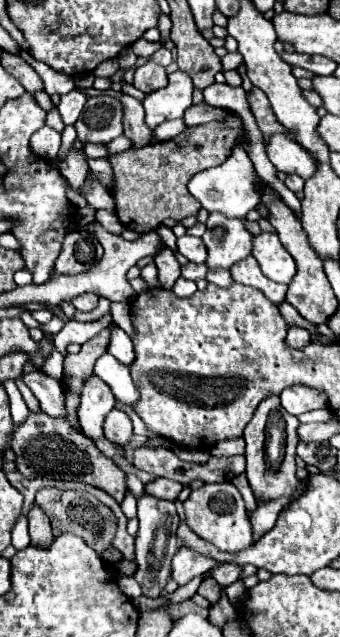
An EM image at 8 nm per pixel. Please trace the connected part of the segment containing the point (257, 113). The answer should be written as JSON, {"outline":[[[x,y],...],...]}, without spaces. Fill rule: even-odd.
{"outline":[[[252,88],[250,92],[246,92],[246,98],[248,98],[250,110],[252,110],[254,118],[256,118],[256,124],[260,126],[260,132],[264,136],[264,144],[268,144],[270,136],[274,136],[276,132],[286,134],[288,138],[294,138],[292,132],[288,132],[286,128],[282,128],[282,124],[276,120],[276,114],[272,112],[270,102],[268,102],[266,94],[260,88]]]}

